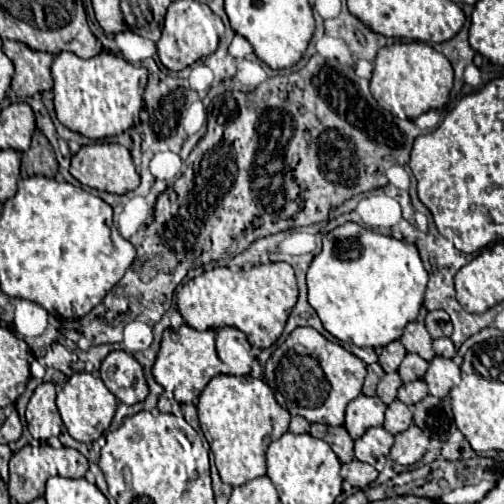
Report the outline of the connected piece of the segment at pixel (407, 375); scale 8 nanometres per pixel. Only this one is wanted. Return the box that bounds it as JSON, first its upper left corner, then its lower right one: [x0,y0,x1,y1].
[398,353,428,383]

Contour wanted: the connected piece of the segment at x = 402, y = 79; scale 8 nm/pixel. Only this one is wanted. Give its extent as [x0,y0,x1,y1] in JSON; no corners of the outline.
[370,43,454,119]

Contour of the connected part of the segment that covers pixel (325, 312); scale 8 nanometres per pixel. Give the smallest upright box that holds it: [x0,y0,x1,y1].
[306,223,428,347]

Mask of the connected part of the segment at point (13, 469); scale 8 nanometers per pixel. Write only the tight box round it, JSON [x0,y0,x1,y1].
[8,443,88,503]

